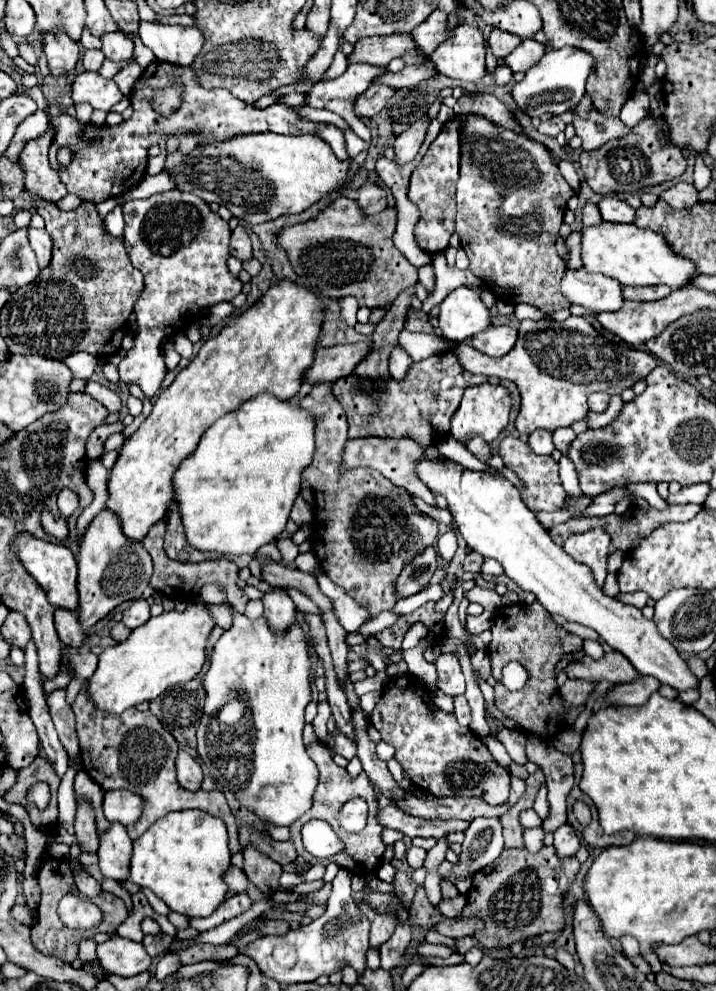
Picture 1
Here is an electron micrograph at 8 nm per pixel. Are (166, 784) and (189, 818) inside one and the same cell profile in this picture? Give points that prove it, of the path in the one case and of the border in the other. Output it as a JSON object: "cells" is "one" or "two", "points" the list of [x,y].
{"cells":"two","points":[[137,839],[158,819],[164,818],[164,815],[168,813],[183,811],[184,809],[199,809],[224,821],[227,827],[231,854]]}

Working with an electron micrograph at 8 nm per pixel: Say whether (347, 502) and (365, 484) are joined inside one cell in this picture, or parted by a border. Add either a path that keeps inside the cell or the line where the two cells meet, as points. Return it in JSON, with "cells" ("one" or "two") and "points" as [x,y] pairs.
{"cells":"one","points":[[359,496]]}

